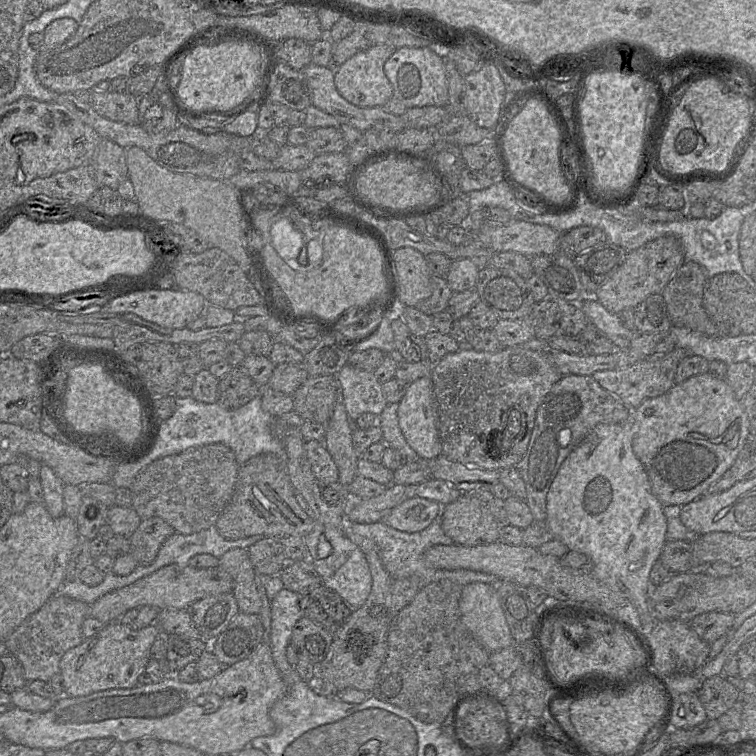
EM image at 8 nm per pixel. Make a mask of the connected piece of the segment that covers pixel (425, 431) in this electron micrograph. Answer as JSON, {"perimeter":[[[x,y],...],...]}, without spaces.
{"perimeter":[[[430,376],[411,382],[398,403],[399,427],[421,459],[441,455],[441,442],[435,421],[435,398]]]}

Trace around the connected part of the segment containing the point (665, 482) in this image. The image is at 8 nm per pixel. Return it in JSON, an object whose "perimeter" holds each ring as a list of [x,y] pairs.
{"perimeter":[[[708,372],[691,376],[682,383],[674,384],[670,390],[660,396],[645,399],[637,408],[632,410],[631,422],[634,427],[634,434],[632,439],[633,451],[636,457],[643,464],[648,474],[653,495],[663,505],[683,506],[705,495],[708,488],[717,482],[734,464],[739,452],[744,446],[746,438],[750,434],[748,416],[741,404],[741,401],[735,397],[732,388],[725,379],[716,378]]]}

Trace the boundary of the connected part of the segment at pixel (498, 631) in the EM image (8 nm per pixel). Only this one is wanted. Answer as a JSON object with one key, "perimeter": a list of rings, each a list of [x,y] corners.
{"perimeter":[[[474,582],[464,586],[459,608],[464,626],[490,653],[514,648],[494,585]]]}

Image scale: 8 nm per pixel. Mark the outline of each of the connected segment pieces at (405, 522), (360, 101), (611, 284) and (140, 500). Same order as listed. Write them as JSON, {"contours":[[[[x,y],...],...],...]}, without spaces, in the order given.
{"contours":[[[[415,496],[392,509],[384,522],[402,532],[420,532],[434,521],[441,510],[442,505],[437,502]]],[[[389,44],[372,45],[350,57],[341,65],[334,65],[334,84],[339,94],[359,108],[383,107],[393,96],[393,87],[384,73],[384,64],[396,51]]],[[[674,236],[659,237],[629,252],[624,263],[596,290],[593,297],[616,315],[624,309],[634,309],[650,295],[661,294],[673,274],[684,262],[683,248],[678,239]]],[[[220,443],[157,459],[136,476],[129,488],[132,507],[142,520],[160,517],[180,534],[200,532],[216,525],[233,494],[239,467],[233,451]]]]}

